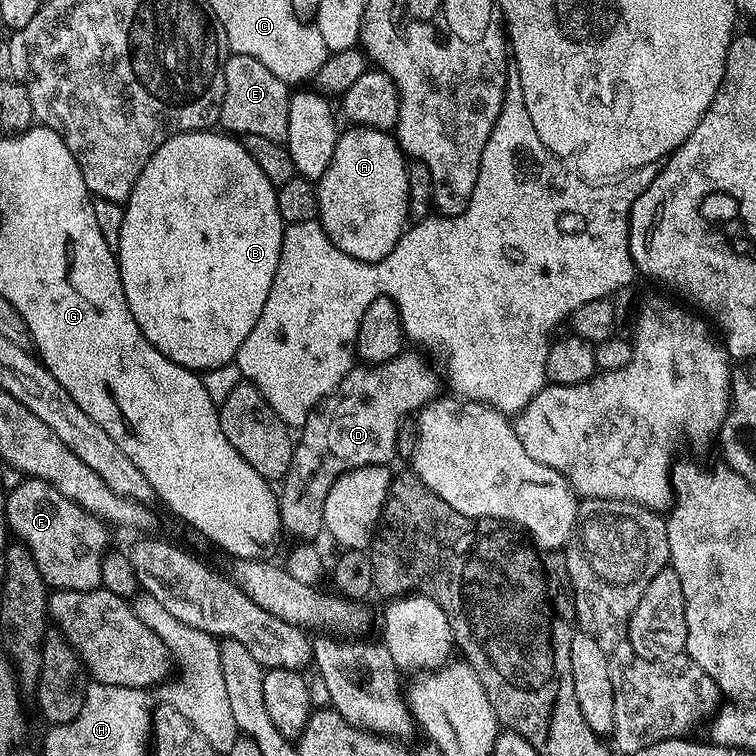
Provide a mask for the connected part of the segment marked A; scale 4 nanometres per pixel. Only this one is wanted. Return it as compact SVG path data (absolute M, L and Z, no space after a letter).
M348 126L339 133L329 166L315 185L318 219L338 250L364 264L377 264L394 250L409 219L408 165L395 135L385 129Z

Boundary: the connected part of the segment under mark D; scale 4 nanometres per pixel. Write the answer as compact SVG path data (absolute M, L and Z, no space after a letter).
M409 350L401 351L400 355L390 358L386 362L381 364L366 364L361 363L359 366L353 367L351 372L347 372L344 375L344 381L334 389L333 392L325 396L318 405L318 410L314 410L309 414L308 421L304 424L302 431L299 433L298 439L295 441L292 449L292 461L290 462L290 470L284 476L282 483L278 488L278 499L280 502L280 523L279 527L284 528L292 536L297 536L295 539L300 542L312 542L315 541L316 535L321 535L324 527L324 502L326 500L326 494L330 490L330 486L336 481L337 477L340 476L341 472L346 472L350 468L361 468L367 464L383 464L387 465L388 460L396 460L396 439L398 438L399 428L403 426L404 422L409 419L413 414L419 413L421 408L432 403L433 400L437 399L441 395L440 392L440 380L436 377L436 372L419 356L416 352L408 352Z

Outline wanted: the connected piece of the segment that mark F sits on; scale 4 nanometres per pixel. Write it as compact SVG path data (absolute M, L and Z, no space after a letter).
M24 478L15 489L7 493L8 501L4 504L4 516L8 519L8 524L12 527L12 532L17 541L26 545L38 570L42 574L45 585L59 590L78 590L79 592L89 592L92 588L101 587L100 567L104 560L108 544L109 525L101 520L99 516L94 516L75 500L66 498L53 484L48 484L44 480L35 478Z

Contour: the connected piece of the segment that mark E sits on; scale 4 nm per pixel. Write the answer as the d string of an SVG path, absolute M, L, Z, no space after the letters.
M235 54L229 55L224 63L224 97L220 111L219 127L225 133L243 138L248 135L277 140L288 139L290 122L290 88L280 80L258 58L246 58Z

